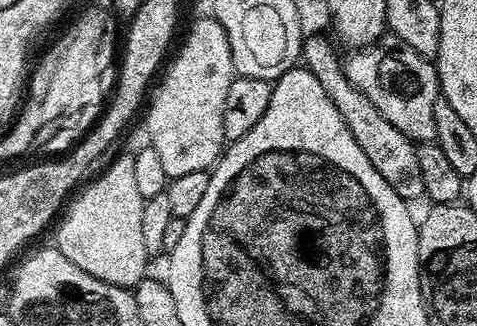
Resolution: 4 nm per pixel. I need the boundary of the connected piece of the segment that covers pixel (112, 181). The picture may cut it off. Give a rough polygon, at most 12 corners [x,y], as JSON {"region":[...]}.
{"region":[[133,155],[55,223],[54,246],[106,284],[149,273]]}

